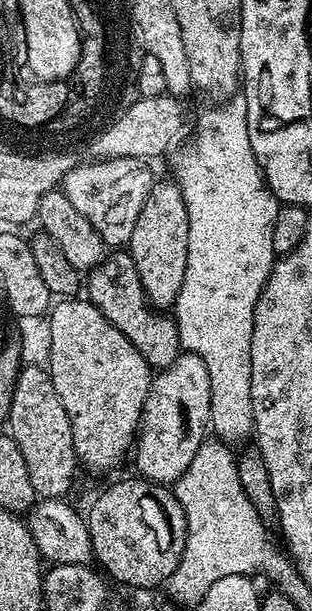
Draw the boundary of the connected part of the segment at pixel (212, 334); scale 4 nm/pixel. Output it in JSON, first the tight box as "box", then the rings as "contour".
{"box":[172,95,280,447],"contour":[[[235,95],[211,113],[203,115],[198,123],[198,134],[194,142],[179,155],[174,161],[173,180],[178,182],[180,191],[184,195],[184,207],[188,211],[188,267],[184,267],[184,283],[180,287],[180,295],[177,303],[174,304],[172,316],[178,325],[178,334],[183,350],[188,353],[200,355],[204,359],[204,367],[208,367],[208,379],[212,387],[212,403],[210,404],[210,423],[212,433],[225,445],[238,447],[241,441],[251,440],[254,433],[254,408],[252,407],[252,327],[254,326],[254,312],[256,303],[260,299],[262,289],[266,285],[268,275],[272,271],[276,254],[273,249],[272,235],[274,220],[280,208],[280,202],[266,184],[266,178],[262,175],[262,169],[258,165],[256,155],[252,151],[252,143],[248,139],[248,119],[246,118],[246,98],[242,95]]]}

